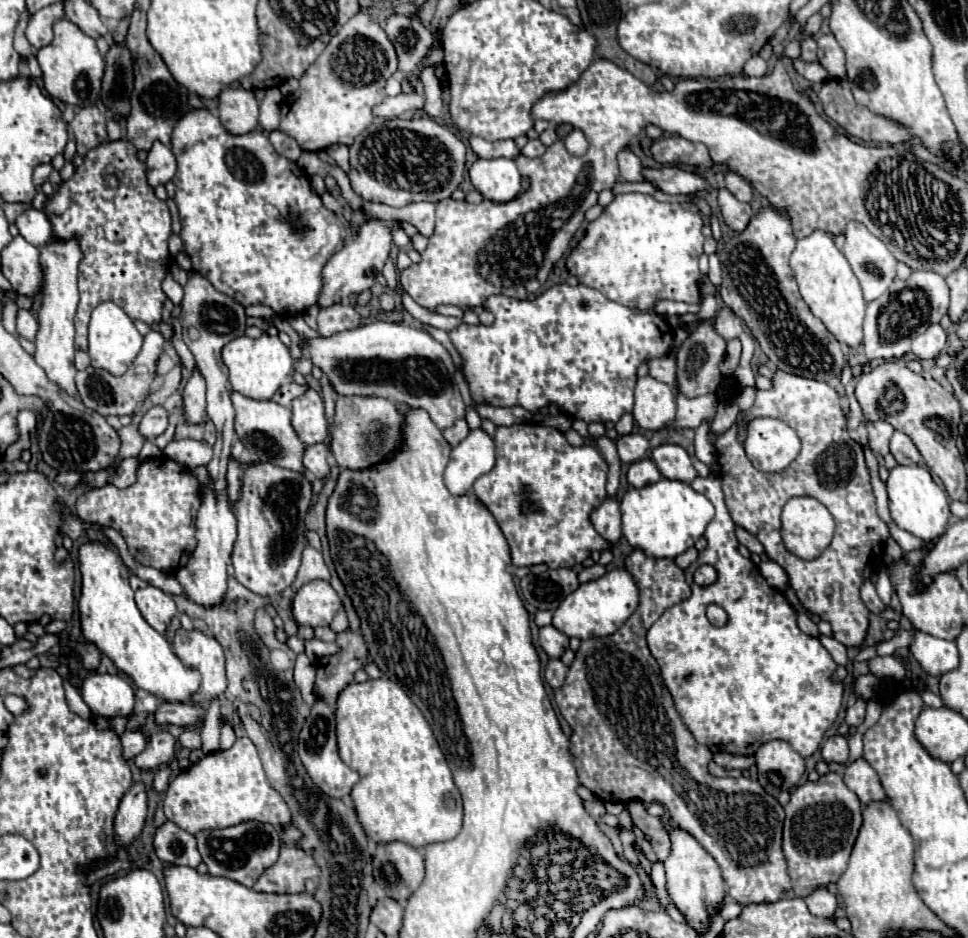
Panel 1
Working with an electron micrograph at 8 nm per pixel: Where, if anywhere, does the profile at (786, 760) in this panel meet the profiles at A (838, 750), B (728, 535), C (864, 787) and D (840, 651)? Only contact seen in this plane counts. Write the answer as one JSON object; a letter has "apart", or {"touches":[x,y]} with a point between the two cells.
{"A":"apart","B":{"touches":[787,743]},"C":"apart","D":"apart"}

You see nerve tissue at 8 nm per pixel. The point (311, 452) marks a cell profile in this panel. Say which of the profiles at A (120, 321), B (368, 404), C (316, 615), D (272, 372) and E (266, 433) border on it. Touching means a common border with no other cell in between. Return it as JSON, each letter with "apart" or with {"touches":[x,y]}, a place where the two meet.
{"A":"apart","B":{"touches":[329,450]},"C":"apart","D":"apart","E":{"touches":[302,459]}}

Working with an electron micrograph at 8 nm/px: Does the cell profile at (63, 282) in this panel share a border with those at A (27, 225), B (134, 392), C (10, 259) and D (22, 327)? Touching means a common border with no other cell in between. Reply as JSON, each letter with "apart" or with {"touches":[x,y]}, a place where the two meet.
{"A":{"touches":[46,243]},"B":{"touches":[75,382]},"C":{"touches":[41,264]},"D":{"touches":[37,324]}}

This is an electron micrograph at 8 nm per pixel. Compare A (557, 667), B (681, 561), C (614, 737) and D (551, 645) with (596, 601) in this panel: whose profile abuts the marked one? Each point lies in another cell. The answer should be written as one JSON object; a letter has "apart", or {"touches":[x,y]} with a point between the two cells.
{"A":"apart","B":"apart","C":{"touches":[629,616]},"D":{"touches":[560,631]}}

